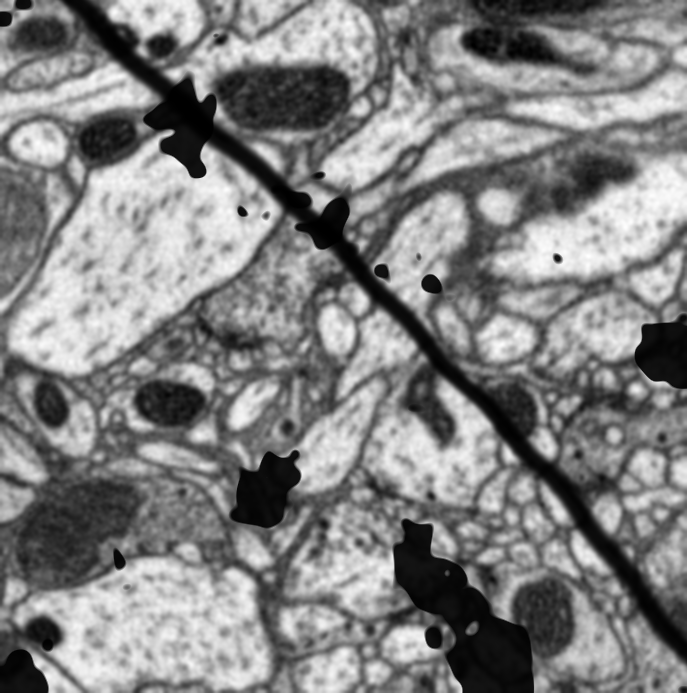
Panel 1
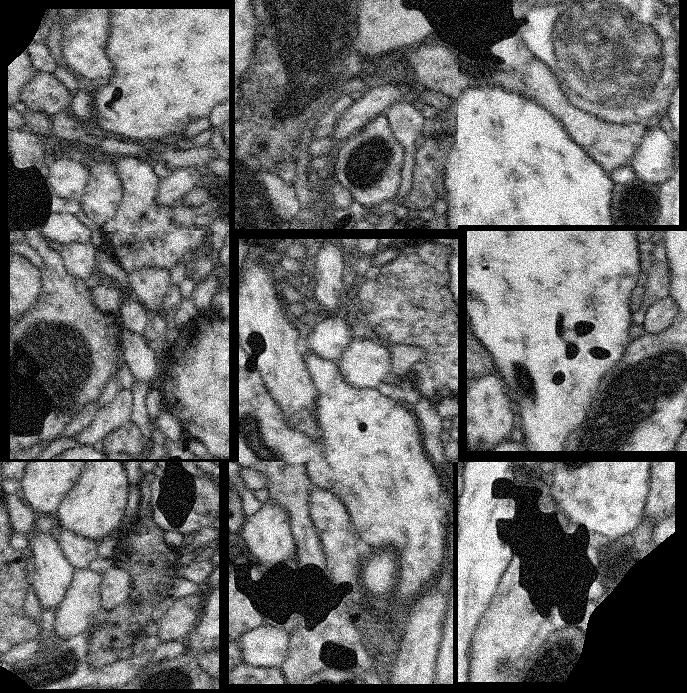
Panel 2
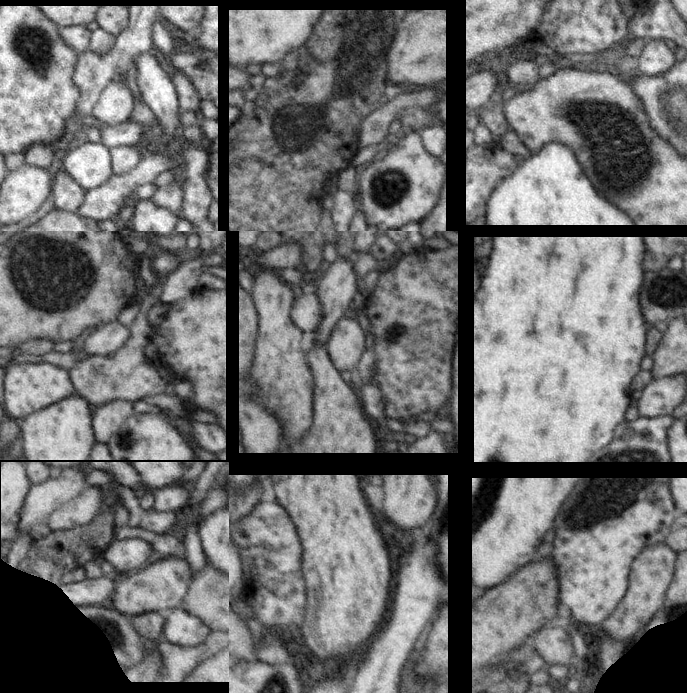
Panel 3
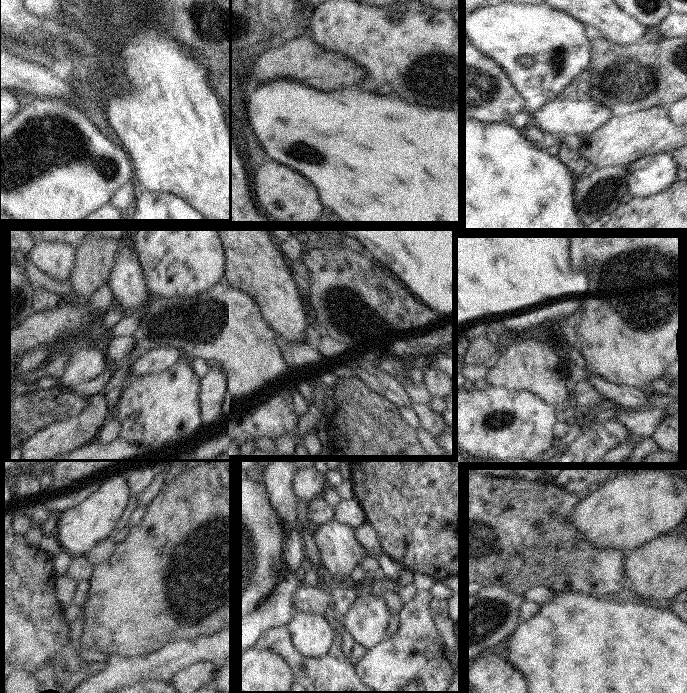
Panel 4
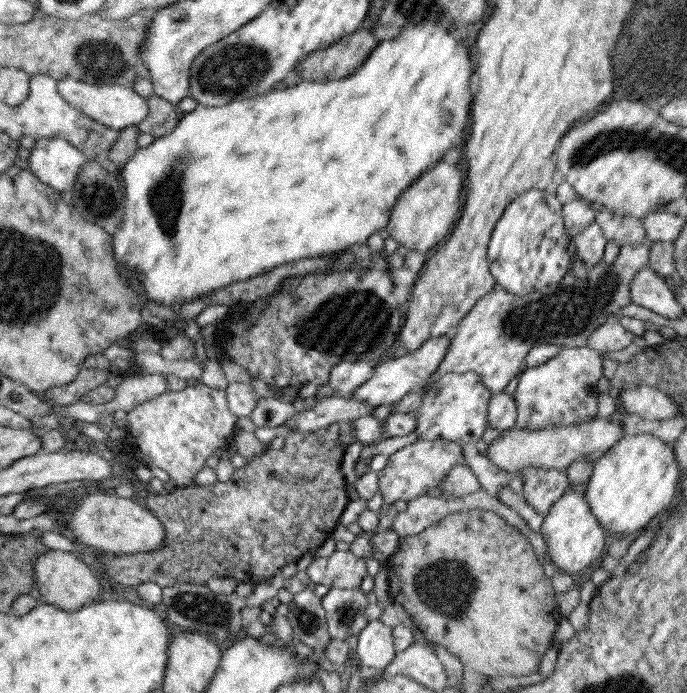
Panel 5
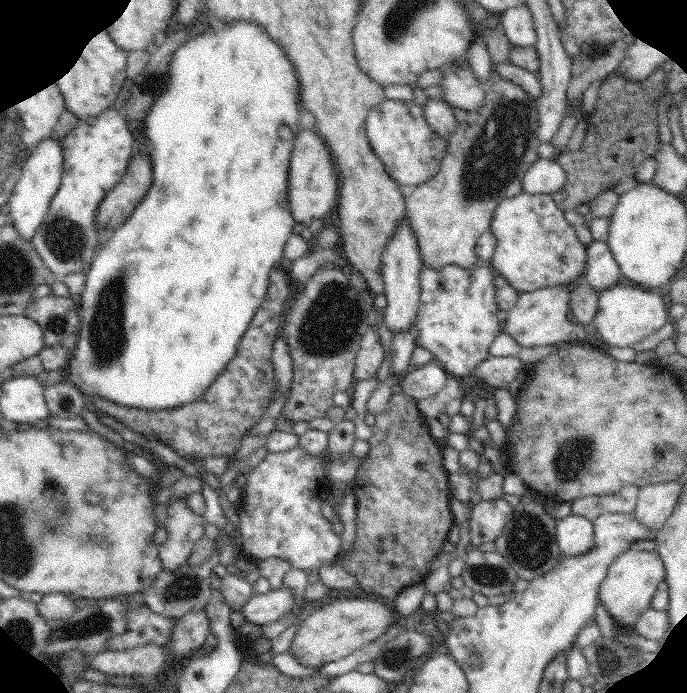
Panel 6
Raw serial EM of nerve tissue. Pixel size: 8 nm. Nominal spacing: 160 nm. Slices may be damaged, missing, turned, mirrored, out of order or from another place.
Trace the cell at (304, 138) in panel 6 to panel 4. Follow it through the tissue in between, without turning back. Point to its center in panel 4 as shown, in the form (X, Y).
(284, 195)

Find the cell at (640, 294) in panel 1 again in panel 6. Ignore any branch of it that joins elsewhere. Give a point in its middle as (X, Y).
(518, 22)

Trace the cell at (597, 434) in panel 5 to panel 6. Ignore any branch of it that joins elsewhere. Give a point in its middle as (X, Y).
(540, 318)

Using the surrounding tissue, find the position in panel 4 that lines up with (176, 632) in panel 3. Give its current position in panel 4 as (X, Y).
(54, 273)

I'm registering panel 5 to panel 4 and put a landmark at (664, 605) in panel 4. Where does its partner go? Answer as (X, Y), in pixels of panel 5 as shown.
(42, 593)

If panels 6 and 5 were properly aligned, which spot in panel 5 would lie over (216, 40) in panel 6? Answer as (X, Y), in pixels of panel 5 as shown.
(471, 25)

